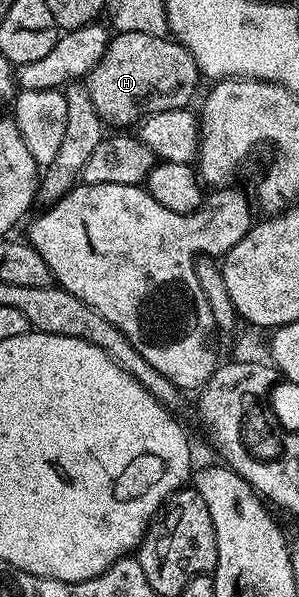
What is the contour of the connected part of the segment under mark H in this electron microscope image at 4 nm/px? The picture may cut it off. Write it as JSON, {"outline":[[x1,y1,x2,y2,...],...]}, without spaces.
{"outline":[[116,33,86,78,94,107,109,126,128,125,149,113,185,108,199,81,201,71,185,45,167,36,141,33]]}

